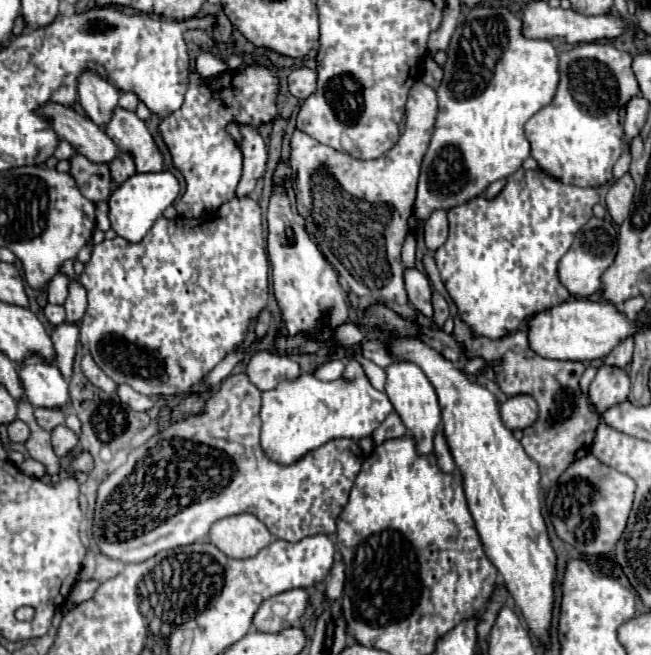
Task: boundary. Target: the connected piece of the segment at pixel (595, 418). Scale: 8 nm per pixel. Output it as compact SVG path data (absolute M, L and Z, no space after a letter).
M448 297L450 303L450 313L456 321L452 337L456 343L462 345L462 357L464 361L470 361L474 357L484 357L494 373L496 373L496 383L506 395L520 395L528 393L536 399L538 403L538 419L534 421L532 427L524 429L522 437L522 447L528 453L528 457L540 467L542 473L542 491L548 491L550 485L564 473L564 469L580 459L586 457L592 449L594 433L600 423L600 415L590 407L588 397L582 393L578 381L584 373L584 363L570 363L570 361L552 361L536 355L530 349L528 343L528 329L518 329L516 333L510 333L508 337L502 337L500 341L490 341L486 337L474 337L470 329L460 321L456 313L454 301Z

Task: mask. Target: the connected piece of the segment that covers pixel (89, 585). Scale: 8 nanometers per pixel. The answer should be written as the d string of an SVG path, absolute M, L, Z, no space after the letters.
M80 579L80 581L76 581L76 585L72 587L72 591L70 591L70 595L68 595L68 601L72 601L72 603L88 601L88 599L94 595L96 587L98 587L98 581L94 581L94 579L82 581L82 579Z

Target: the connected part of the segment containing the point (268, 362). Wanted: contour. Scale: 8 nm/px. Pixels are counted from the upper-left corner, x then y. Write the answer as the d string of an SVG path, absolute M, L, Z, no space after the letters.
M260 351L252 355L246 375L260 391L270 391L276 383L286 379L296 379L300 375L300 367L288 355L280 355L276 351Z

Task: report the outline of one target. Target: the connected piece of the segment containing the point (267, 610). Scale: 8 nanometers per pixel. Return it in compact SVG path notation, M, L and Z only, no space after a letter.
M290 589L268 597L258 607L252 625L262 633L278 633L282 629L288 629L304 615L306 603L308 593L304 589Z

